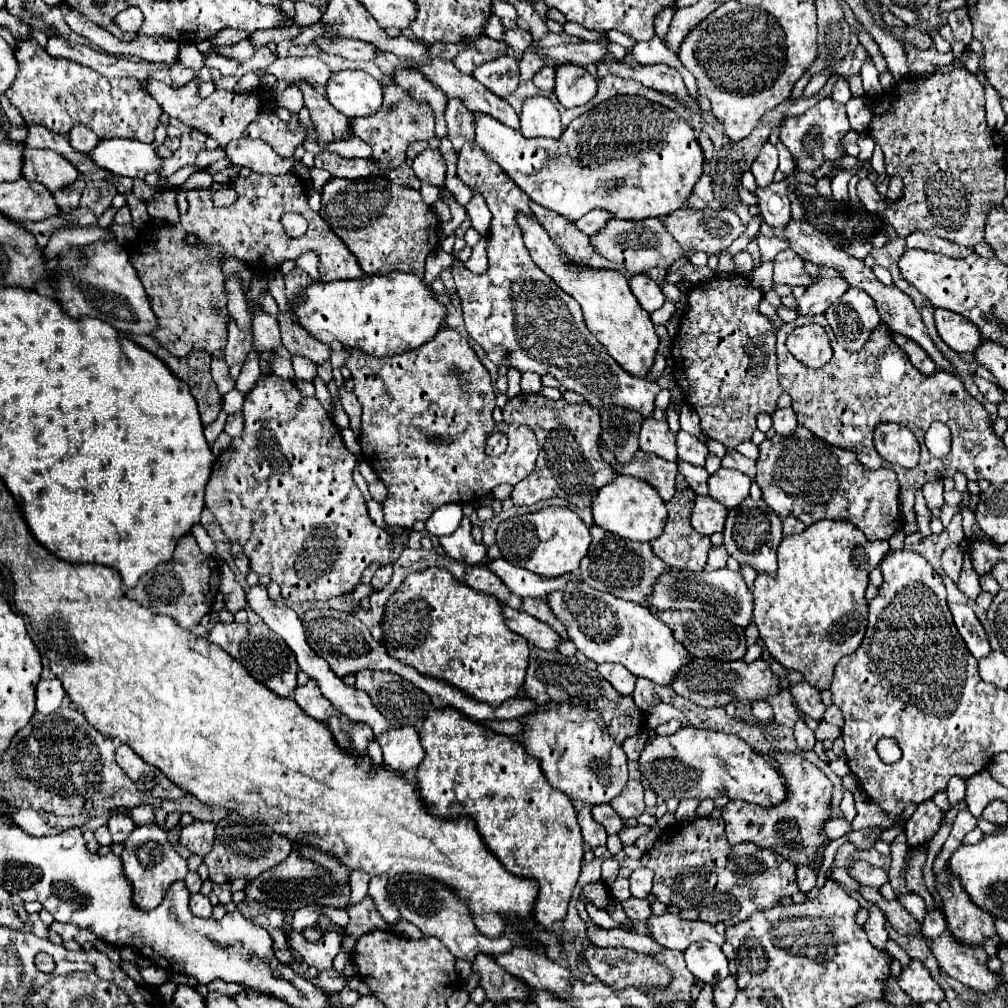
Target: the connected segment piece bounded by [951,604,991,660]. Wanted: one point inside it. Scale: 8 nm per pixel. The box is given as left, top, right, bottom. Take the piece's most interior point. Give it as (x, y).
(970, 628)

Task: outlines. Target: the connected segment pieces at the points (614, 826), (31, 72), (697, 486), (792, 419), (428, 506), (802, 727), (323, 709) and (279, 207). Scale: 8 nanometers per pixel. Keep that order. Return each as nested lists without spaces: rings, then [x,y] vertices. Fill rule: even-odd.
[[[611,804],[593,806],[593,818],[605,826],[607,834],[619,834],[623,830],[623,818],[619,818],[615,810],[611,810]]]
[[[33,38],[21,40],[15,48],[15,56],[19,74],[7,90],[7,98],[19,108],[27,124],[39,124],[63,136],[69,136],[75,126],[87,126],[105,140],[139,138],[141,142],[153,142],[163,110],[141,90],[137,78],[107,80],[99,72],[73,60],[49,56]]]
[[[679,462],[679,472],[685,476],[689,488],[695,492],[695,494],[707,494],[709,488],[707,488],[707,480],[709,480],[709,474],[705,468],[699,468],[699,466],[693,466],[689,462]]]
[[[783,408],[783,410],[775,410],[773,412],[773,428],[777,430],[777,434],[787,436],[793,434],[797,428],[797,414],[791,408]]]
[[[443,326],[429,342],[395,358],[371,358],[359,350],[351,350],[347,368],[353,374],[353,392],[363,406],[361,452],[367,454],[367,462],[389,490],[389,496],[383,502],[385,524],[411,528],[417,520],[427,520],[431,512],[443,504],[473,502],[489,494],[495,486],[503,482],[517,484],[533,472],[537,460],[533,430],[493,420],[495,392],[489,372],[457,330]],[[493,432],[503,432],[507,436],[507,450],[501,456],[485,454],[485,442]]]
[[[797,720],[795,724],[795,740],[797,740],[797,746],[803,750],[803,752],[811,752],[813,746],[815,746],[815,734],[811,728],[807,728],[807,724],[803,720]]]
[[[309,680],[303,686],[297,686],[295,690],[295,702],[303,708],[305,714],[319,722],[327,722],[331,716],[339,716],[341,712],[321,694],[315,680]]]
[[[251,172],[247,178],[235,178],[231,188],[237,190],[239,198],[225,208],[213,206],[213,190],[189,190],[189,210],[181,216],[179,224],[155,232],[145,230],[133,244],[137,252],[131,252],[131,264],[137,270],[159,320],[159,328],[153,336],[175,356],[185,356],[191,350],[215,352],[223,350],[227,344],[227,320],[231,318],[225,310],[227,298],[223,294],[223,274],[219,266],[223,254],[235,256],[255,270],[271,274],[283,260],[295,260],[303,252],[315,250],[319,254],[319,274],[323,282],[365,276],[351,250],[339,240],[319,212],[311,210],[305,186],[297,176],[265,176]],[[285,212],[301,214],[309,222],[309,230],[299,238],[291,238],[281,224]],[[189,232],[197,234],[203,246],[187,246],[185,236]],[[213,306],[219,306],[221,310],[215,312],[211,310]]]

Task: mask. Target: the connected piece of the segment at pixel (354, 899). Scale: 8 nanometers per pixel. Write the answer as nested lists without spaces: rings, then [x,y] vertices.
[[[353,870],[349,884],[351,884],[351,902],[349,902],[349,906],[355,906],[365,898],[365,884],[369,884],[369,876],[361,870]]]

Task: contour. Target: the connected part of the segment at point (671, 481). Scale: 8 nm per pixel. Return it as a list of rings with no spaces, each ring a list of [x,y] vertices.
[[[639,450],[639,454],[635,454],[635,460],[619,470],[621,470],[621,474],[629,474],[629,476],[647,480],[665,502],[669,502],[675,496],[677,462],[669,462],[655,454]]]

